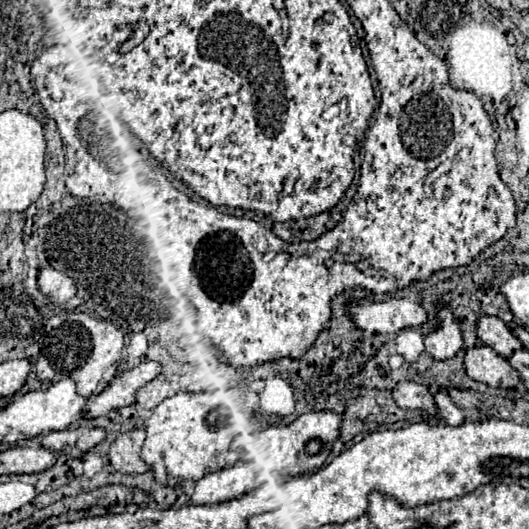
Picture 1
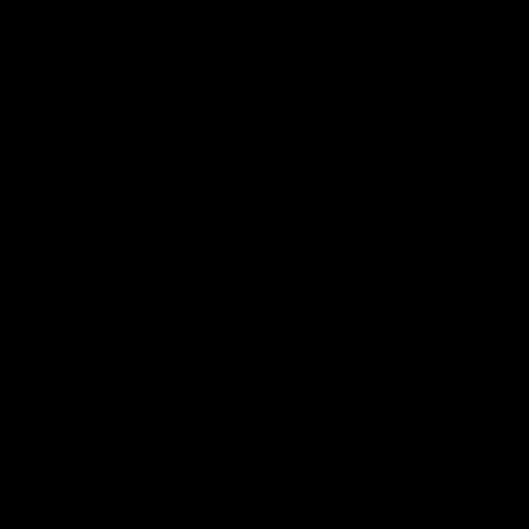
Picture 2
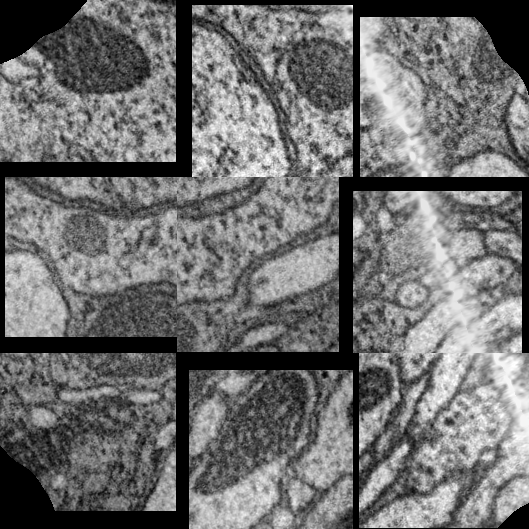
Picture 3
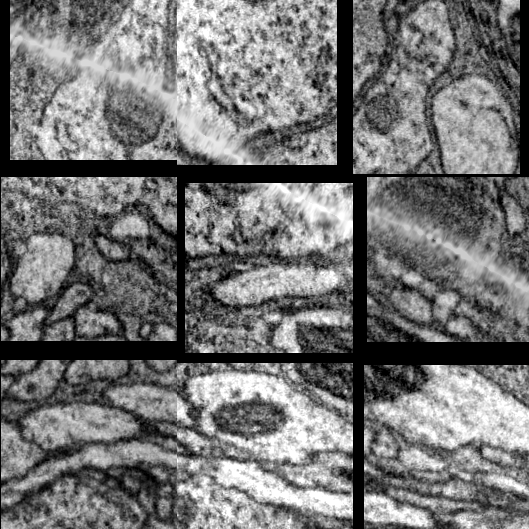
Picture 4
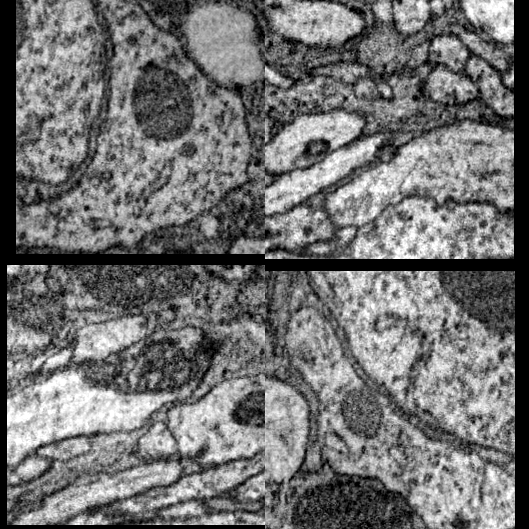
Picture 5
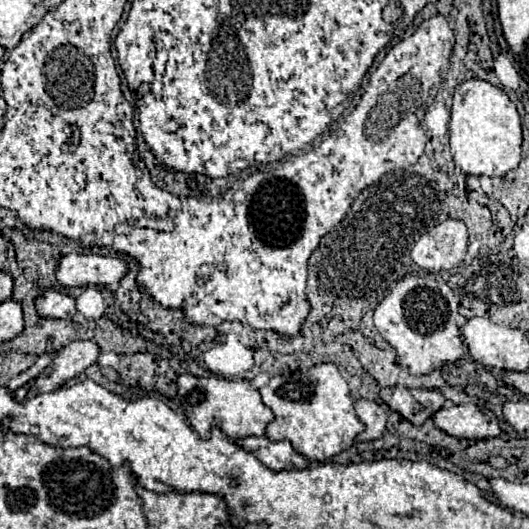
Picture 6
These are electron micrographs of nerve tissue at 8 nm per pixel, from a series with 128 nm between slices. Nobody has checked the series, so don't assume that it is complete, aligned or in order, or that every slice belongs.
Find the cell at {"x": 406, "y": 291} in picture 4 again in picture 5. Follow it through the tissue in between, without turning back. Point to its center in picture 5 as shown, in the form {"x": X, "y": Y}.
{"x": 90, "y": 343}

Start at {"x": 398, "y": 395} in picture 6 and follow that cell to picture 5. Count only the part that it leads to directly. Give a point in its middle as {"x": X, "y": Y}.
{"x": 67, "y": 449}

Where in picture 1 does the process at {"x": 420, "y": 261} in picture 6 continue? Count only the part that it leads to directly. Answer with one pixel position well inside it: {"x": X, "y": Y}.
{"x": 56, "y": 287}

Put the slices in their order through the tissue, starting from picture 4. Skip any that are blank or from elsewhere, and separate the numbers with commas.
4, 3, 5, 1, 6

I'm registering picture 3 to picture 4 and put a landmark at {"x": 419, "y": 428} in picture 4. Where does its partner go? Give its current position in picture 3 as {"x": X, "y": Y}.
{"x": 266, "y": 495}

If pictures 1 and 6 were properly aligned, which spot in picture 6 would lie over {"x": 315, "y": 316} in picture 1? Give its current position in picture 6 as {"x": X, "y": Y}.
{"x": 185, "y": 264}

